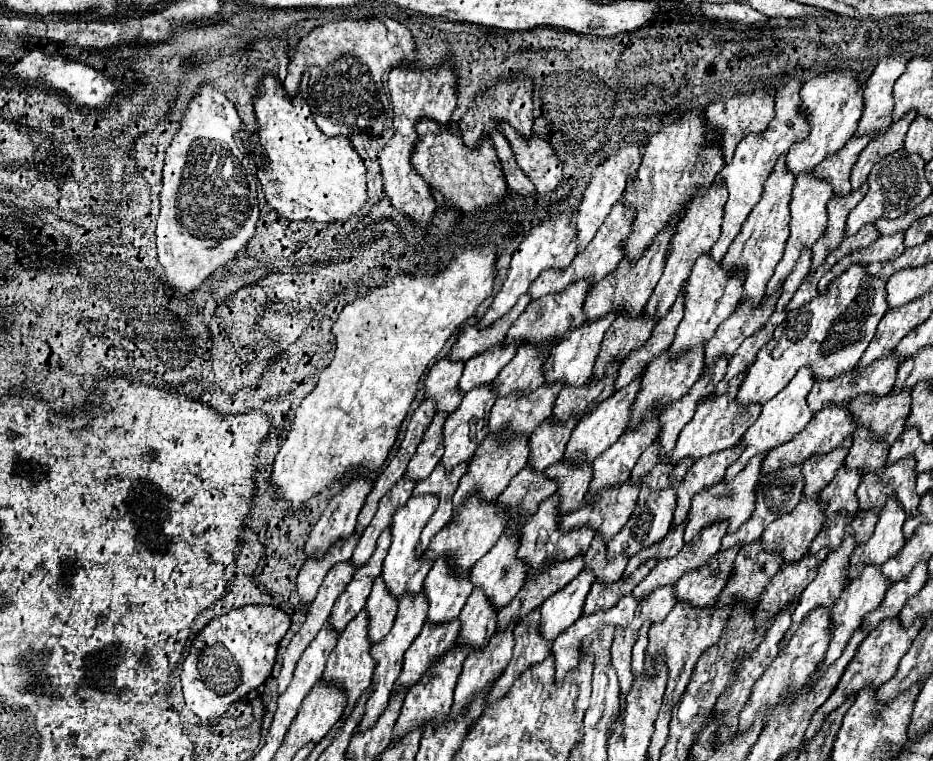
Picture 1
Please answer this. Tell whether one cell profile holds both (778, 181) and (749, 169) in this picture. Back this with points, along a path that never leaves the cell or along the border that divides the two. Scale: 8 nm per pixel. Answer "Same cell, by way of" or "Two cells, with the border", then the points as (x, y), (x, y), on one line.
Two cells, with the border (729, 247), (741, 232), (742, 226), (745, 224), (753, 207), (761, 200), (765, 181), (772, 173), (774, 166), (777, 165), (779, 157), (785, 156)

